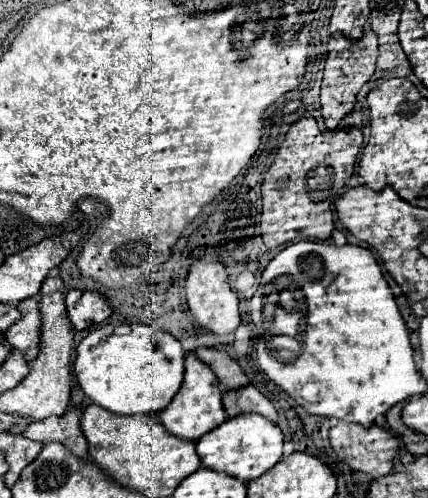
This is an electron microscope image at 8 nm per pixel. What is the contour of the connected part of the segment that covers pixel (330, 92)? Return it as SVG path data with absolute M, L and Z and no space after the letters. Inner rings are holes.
M365 26L365 34L359 42L351 42L341 34L331 36L327 44L327 62L323 70L323 84L321 84L321 114L325 118L327 130L335 130L339 122L353 112L355 108L355 96L363 88L365 82L371 80L375 72L375 60L377 60L377 36L371 30L371 26Z

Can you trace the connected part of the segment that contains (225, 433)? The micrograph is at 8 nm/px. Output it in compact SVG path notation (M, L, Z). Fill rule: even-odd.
M237 414L235 418L223 422L219 430L211 430L211 434L199 438L197 454L203 466L249 482L271 470L281 460L283 432L275 422L267 422L261 414Z

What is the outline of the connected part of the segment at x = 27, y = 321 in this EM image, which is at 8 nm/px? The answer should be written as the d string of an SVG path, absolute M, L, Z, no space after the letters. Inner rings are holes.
M25 298L17 304L19 312L23 314L21 320L17 320L9 330L7 330L7 340L11 342L13 348L21 350L25 354L25 358L29 362L33 362L37 356L39 356L39 342L41 342L41 320L39 320L39 304L37 304L37 298Z

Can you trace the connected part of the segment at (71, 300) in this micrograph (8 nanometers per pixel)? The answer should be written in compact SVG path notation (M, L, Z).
M73 288L67 292L67 312L71 324L99 326L113 314L113 306L99 292Z

